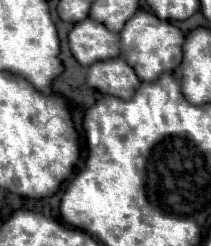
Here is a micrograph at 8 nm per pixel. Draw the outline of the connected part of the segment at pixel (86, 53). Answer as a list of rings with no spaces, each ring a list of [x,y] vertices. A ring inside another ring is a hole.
[[[85,18],[71,28],[69,48],[79,64],[91,66],[97,60],[119,56],[121,42],[119,34],[109,32],[103,24],[95,22],[93,18]]]

